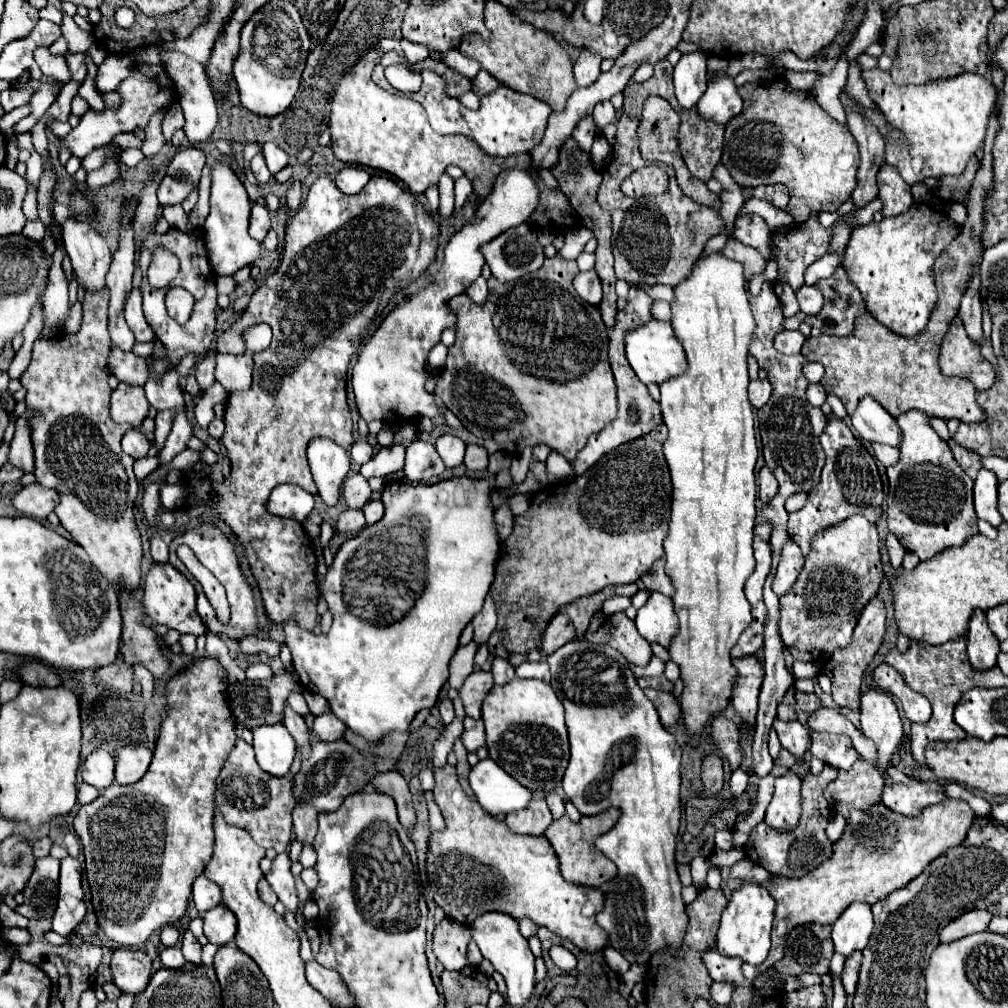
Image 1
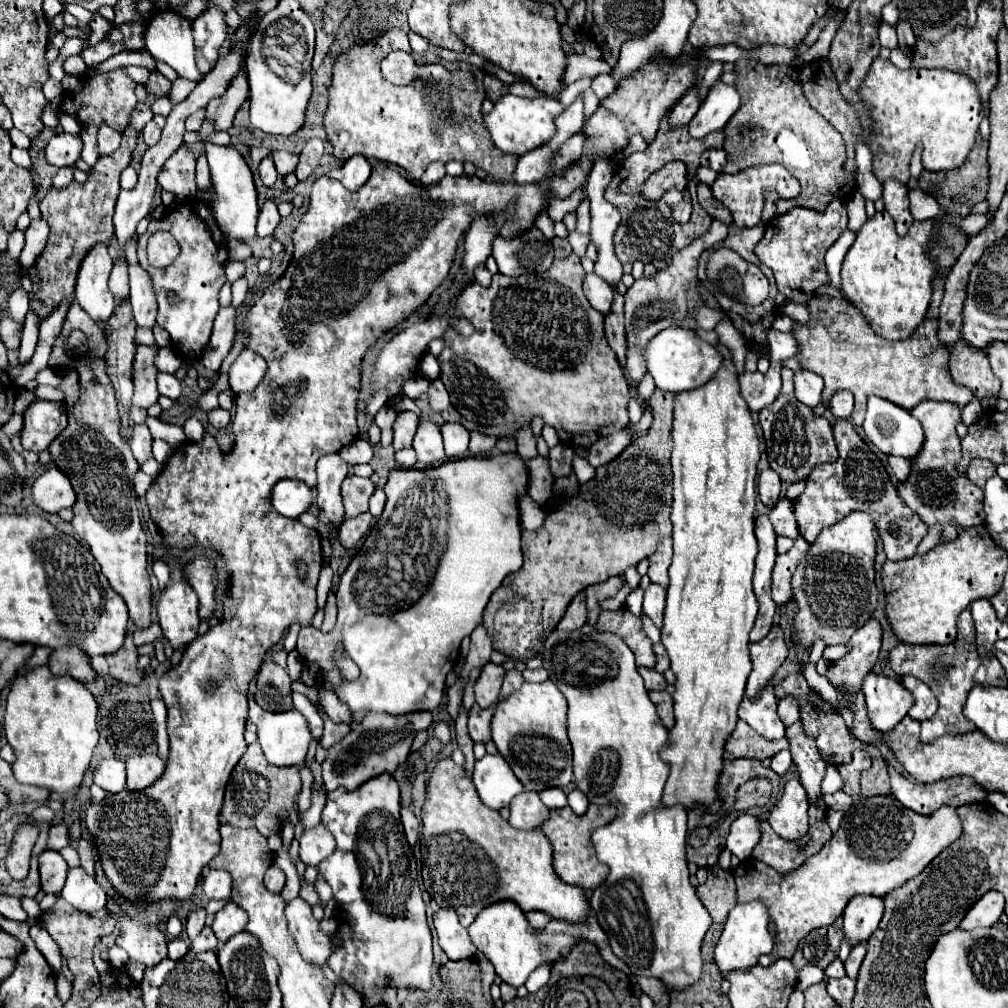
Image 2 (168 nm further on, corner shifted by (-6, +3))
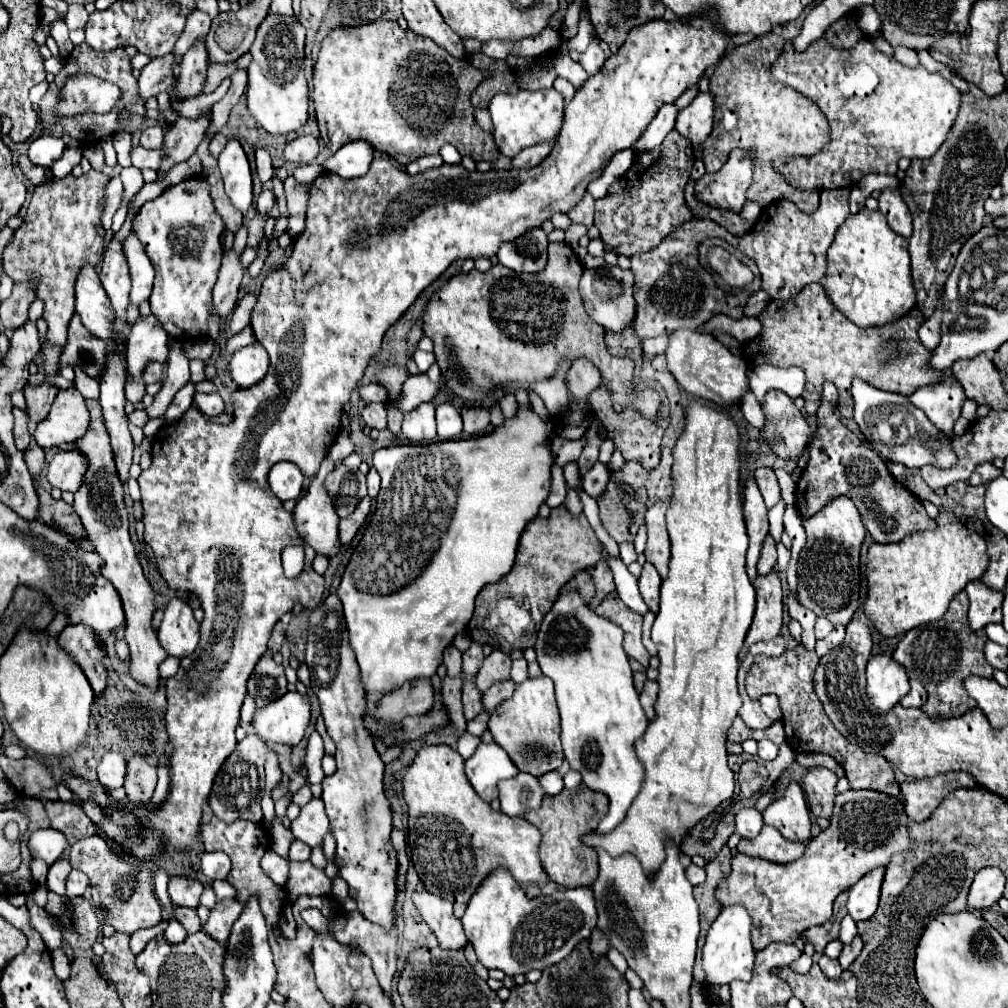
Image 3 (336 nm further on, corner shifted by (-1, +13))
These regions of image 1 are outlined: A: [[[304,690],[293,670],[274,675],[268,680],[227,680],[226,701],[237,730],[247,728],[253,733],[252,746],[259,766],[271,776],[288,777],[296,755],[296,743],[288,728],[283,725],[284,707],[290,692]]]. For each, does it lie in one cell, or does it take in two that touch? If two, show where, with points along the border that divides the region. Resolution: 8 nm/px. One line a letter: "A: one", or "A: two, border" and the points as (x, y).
A: two, border (282, 723), (259, 725), (251, 730)

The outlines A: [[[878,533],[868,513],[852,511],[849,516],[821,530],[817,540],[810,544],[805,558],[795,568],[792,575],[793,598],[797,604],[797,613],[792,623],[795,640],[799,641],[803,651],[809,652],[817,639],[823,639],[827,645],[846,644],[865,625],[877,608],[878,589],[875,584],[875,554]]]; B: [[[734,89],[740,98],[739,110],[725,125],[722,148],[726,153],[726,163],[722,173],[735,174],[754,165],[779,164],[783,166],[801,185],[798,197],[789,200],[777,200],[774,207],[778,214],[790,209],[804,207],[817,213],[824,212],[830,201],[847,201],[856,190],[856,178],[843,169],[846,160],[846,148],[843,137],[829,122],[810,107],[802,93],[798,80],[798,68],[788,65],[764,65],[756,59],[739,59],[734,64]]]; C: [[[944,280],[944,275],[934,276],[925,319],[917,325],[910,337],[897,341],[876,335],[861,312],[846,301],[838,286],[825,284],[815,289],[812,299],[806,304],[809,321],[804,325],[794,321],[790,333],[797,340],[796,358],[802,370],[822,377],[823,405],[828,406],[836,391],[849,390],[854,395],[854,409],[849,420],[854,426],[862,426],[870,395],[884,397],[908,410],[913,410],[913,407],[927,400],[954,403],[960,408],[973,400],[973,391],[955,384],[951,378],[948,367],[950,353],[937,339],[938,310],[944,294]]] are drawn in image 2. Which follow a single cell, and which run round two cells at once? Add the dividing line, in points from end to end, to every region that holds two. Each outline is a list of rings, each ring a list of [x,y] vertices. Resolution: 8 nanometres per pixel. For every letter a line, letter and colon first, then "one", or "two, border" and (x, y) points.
A: one
B: one
C: one

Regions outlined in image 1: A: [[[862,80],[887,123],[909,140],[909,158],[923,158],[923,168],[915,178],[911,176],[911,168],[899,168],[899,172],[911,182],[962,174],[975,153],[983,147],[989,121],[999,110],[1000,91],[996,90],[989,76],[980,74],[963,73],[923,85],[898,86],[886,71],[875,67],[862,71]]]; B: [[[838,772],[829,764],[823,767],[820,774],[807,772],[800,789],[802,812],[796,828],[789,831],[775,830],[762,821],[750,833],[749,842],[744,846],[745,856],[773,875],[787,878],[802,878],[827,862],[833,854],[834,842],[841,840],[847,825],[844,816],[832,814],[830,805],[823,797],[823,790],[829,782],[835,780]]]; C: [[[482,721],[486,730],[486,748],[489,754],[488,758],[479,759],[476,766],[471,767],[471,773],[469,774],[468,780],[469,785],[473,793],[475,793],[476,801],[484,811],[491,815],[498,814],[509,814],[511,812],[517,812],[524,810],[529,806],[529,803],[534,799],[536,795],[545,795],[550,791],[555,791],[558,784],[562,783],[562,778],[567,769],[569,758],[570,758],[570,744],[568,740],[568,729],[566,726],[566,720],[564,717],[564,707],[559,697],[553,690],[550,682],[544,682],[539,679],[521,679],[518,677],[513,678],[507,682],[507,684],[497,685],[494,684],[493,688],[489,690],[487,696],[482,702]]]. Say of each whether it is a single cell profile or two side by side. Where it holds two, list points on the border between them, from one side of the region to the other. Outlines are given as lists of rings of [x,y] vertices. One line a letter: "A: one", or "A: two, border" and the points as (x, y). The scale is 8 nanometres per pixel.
A: one
B: two, border (831, 813), (825, 832), (833, 842)
C: two, border (489, 757), (514, 779), (536, 794)

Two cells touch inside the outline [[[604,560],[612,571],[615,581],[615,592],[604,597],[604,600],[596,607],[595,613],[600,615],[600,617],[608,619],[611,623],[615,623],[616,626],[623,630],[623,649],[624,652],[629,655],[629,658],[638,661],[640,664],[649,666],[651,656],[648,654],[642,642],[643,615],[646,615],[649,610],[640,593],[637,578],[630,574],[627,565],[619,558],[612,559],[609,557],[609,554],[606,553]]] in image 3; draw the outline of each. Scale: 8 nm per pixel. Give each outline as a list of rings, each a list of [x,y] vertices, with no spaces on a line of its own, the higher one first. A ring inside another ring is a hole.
[[[609,554],[604,556],[605,563],[610,567],[615,581],[615,592],[624,601],[630,610],[635,611],[638,615],[643,616],[648,613],[648,606],[646,605],[642,594],[639,590],[637,578],[630,574],[622,560],[619,558],[612,559]]]
[[[617,592],[606,595],[596,607],[595,613],[623,630],[623,649],[629,658],[649,666],[651,656],[642,642],[643,616],[630,610]]]

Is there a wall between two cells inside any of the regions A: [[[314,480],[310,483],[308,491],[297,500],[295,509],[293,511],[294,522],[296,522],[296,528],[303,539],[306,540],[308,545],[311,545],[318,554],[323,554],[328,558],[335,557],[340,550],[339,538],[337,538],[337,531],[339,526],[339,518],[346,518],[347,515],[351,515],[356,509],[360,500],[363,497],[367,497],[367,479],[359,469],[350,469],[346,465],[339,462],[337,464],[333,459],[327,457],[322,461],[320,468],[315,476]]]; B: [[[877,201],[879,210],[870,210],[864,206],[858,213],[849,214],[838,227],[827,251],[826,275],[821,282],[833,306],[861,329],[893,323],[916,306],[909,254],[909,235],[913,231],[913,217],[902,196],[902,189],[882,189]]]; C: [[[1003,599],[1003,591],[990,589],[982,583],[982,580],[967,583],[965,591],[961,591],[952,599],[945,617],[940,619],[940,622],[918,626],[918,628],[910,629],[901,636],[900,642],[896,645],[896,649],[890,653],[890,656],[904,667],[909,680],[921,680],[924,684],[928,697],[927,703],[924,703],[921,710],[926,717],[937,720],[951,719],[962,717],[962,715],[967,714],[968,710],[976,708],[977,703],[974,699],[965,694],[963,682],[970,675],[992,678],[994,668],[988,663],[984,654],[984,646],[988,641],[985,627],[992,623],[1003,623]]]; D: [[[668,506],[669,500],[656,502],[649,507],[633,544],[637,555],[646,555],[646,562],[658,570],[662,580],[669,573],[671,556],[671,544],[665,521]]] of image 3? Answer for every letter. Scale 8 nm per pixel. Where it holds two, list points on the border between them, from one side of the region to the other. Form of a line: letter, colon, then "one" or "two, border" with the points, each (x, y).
A: two, border (336, 463), (325, 477), (324, 487), (338, 518)
B: two, border (879, 209), (887, 224), (893, 230), (908, 238)
C: two, border (965, 591), (968, 599), (968, 610), (966, 613), (968, 626), (973, 631), (984, 630)
D: two, border (645, 520), (647, 541), (643, 553)

